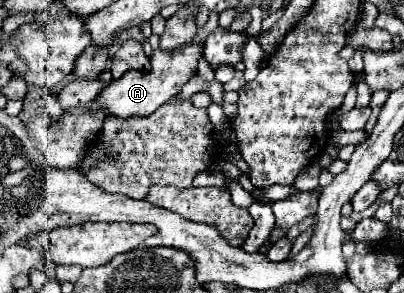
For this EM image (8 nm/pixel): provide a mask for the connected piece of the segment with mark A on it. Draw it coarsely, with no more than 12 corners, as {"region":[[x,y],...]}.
{"region":[[202,44],[154,50],[88,104],[150,116],[196,74]]}

